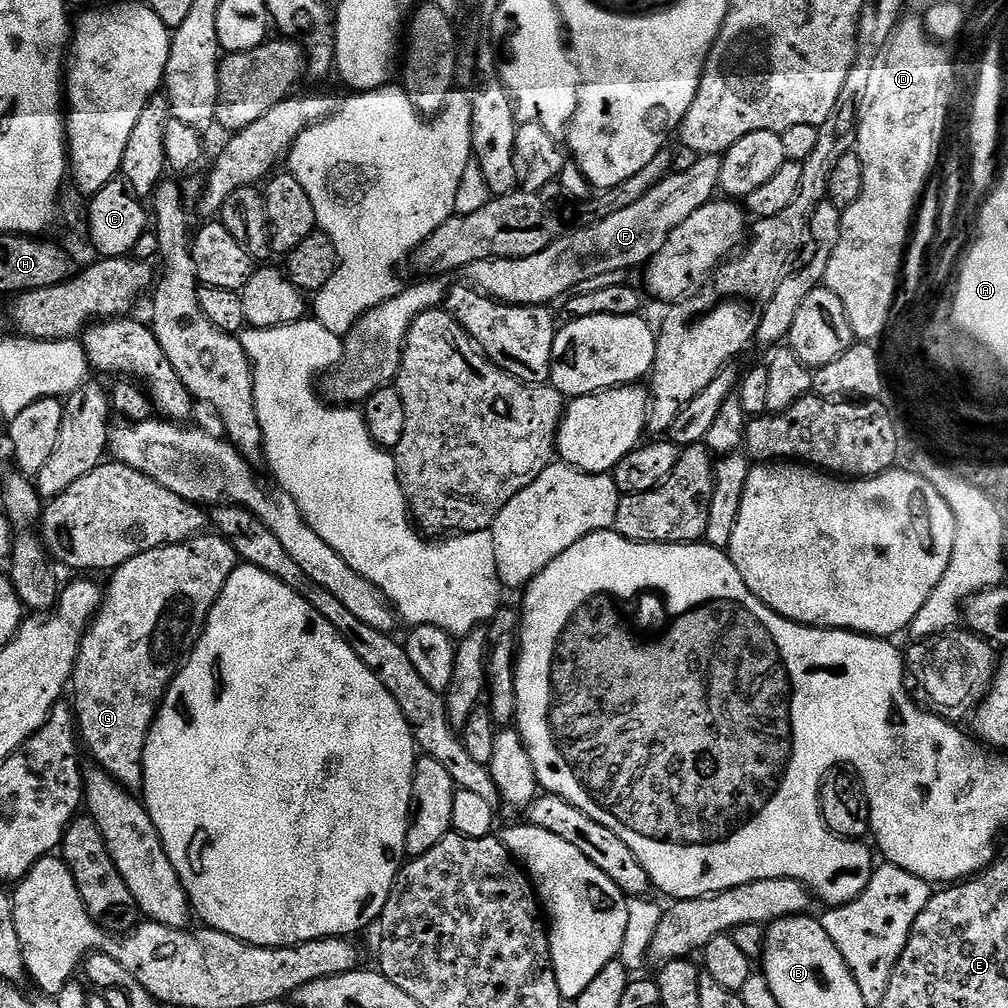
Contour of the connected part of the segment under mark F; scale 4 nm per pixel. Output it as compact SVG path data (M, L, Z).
M697 156L696 161L694 162L694 167L692 167L691 170L686 170L685 172L672 172L662 182L658 182L658 186L654 186L654 190L650 190L650 194L646 194L642 198L638 198L638 202L634 202L634 206L626 206L626 210L618 210L614 214L610 214L606 218L602 218L596 224L591 224L590 226L586 226L585 228L576 228L573 231L567 232L565 234L565 236L563 236L562 238L558 238L558 242L554 242L550 246L546 246L546 250L538 250L538 254L530 254L530 258L514 258L513 260L487 260L486 262L474 262L472 265L470 265L470 267L468 267L468 269L466 269L466 276L469 276L469 278L467 277L467 279L469 281L471 281L471 283L473 285L475 285L475 287L477 289L479 289L479 291L483 292L485 296L491 296L492 299L499 300L501 304L521 304L522 306L548 306L548 305L551 305L552 300L558 298L558 296L560 294L563 294L564 292L566 292L566 290L569 290L570 287L578 286L579 283L584 283L587 280L597 279L598 276L610 274L611 272L615 272L617 274L624 274L624 271L626 271L627 268L638 267L637 269L639 269L641 267L641 265L643 265L645 262L651 260L654 253L656 253L659 250L659 248L661 248L661 246L666 242L666 238L668 237L668 235L670 233L672 233L672 231L674 231L675 228L677 228L678 226L682 226L682 222L686 222L686 218L690 218L690 214L694 214L694 210L702 210L702 206L706 206L708 203L710 203L710 201L712 201L712 199L714 199L714 197L717 195L718 189L720 187L720 175L721 174L722 174L722 159L721 159L721 157L718 157L718 156Z

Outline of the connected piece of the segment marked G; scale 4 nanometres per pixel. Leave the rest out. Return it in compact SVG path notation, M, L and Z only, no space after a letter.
M205 534L181 544L146 550L146 554L138 554L138 558L118 566L107 577L108 588L106 584L100 608L80 640L70 692L76 695L74 715L86 752L88 747L89 754L96 759L93 761L129 790L139 789L144 783L144 747L152 720L172 679L184 667L184 661L204 633L208 611L216 605L226 578L230 578L236 567L238 557L234 546L219 534Z

